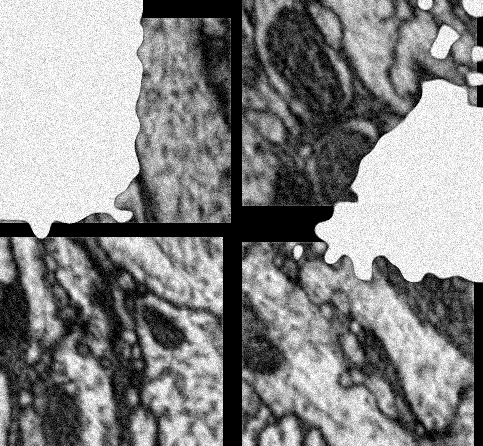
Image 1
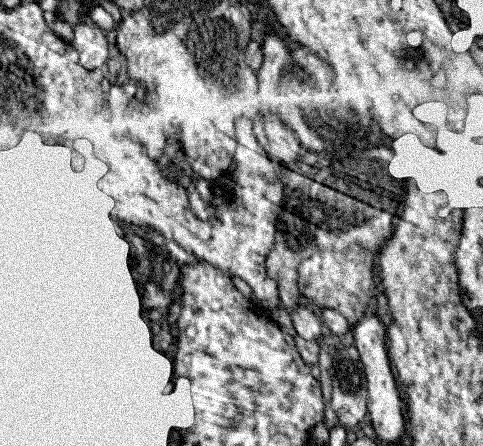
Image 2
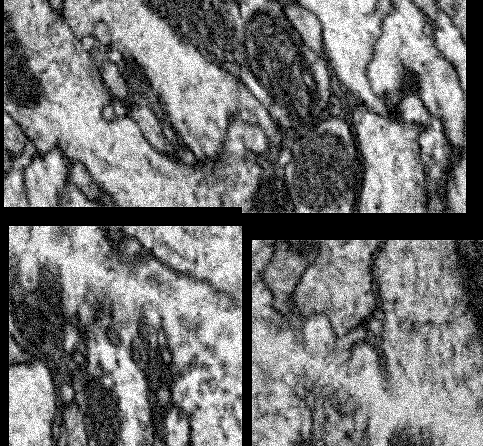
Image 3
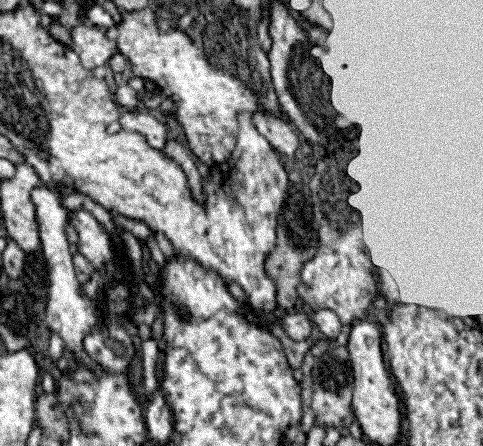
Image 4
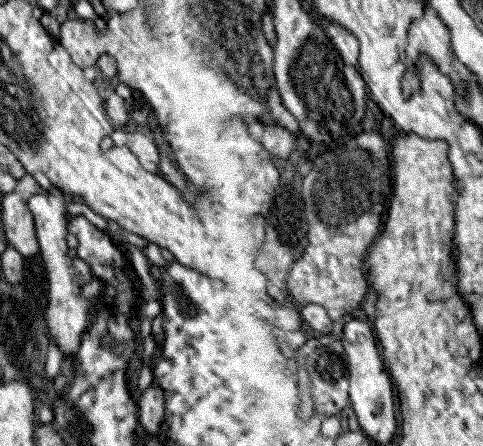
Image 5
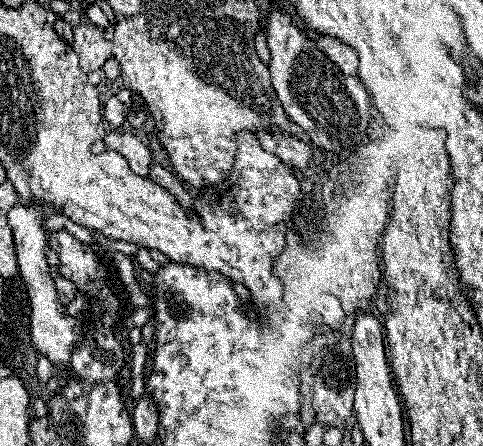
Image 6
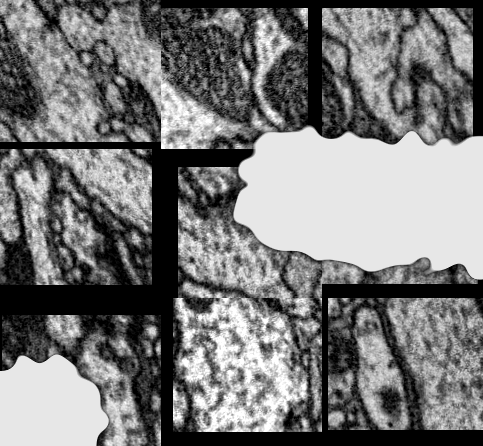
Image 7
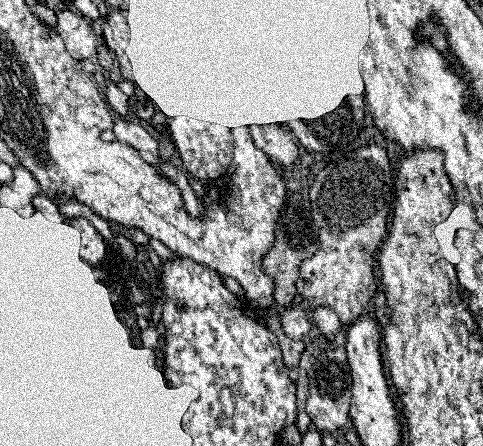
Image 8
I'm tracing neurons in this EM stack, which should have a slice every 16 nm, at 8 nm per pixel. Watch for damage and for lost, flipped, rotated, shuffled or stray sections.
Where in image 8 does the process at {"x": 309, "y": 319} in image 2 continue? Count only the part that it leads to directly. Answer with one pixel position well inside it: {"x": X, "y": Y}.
{"x": 296, "y": 324}

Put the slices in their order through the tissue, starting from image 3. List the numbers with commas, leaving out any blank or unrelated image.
3, 1, 7, 5, 6, 4, 8, 2

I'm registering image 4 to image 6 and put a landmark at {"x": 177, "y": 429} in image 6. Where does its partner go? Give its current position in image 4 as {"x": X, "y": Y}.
{"x": 192, "y": 435}

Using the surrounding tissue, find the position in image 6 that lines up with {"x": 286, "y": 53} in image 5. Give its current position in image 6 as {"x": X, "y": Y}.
{"x": 281, "y": 69}

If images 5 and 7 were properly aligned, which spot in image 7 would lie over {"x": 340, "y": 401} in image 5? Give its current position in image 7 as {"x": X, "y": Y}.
{"x": 345, "y": 392}

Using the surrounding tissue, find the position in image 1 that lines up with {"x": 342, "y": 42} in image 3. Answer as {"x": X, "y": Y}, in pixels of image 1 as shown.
{"x": 362, "y": 44}

